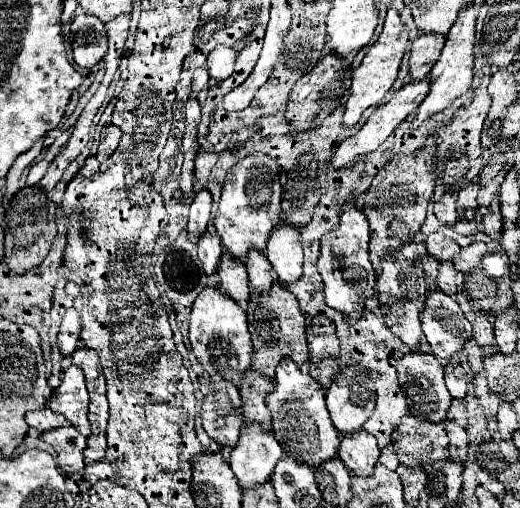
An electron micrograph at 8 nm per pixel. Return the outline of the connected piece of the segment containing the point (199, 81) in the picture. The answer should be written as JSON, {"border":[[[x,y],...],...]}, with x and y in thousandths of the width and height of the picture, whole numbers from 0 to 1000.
{"border":[[[381,132],[369,152],[369,179],[396,179],[404,171],[400,159],[404,159],[404,148],[400,148],[396,132]]]}

